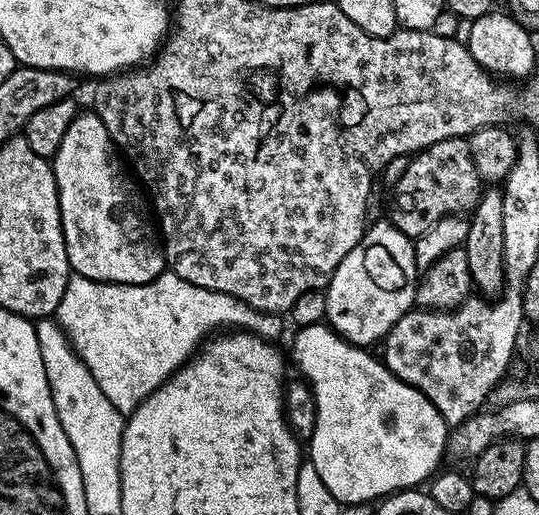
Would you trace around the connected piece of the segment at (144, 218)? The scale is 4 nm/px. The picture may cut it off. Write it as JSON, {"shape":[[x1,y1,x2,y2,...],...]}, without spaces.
{"shape":[[76,113,73,124,69,124,69,132,65,132,65,140,61,140,61,148,53,159,67,255,71,261,72,271,86,278,92,278,98,282,120,282,130,286,145,284,164,273,163,247,156,223,149,213,144,191,138,185,131,186,132,175,121,158,119,163,118,157,120,158,120,155,117,153,115,141,109,136,105,124,101,124,98,114]]}

